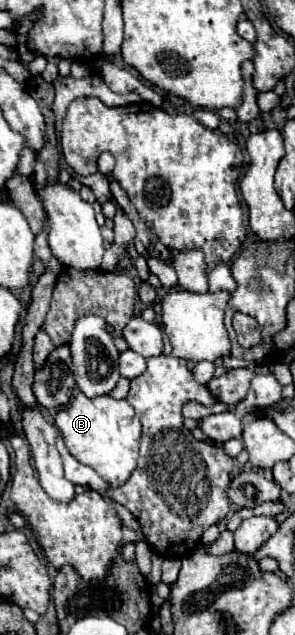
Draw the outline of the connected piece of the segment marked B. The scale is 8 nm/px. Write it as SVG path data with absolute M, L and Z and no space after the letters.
M75 395L73 401L59 411L55 419L61 437L69 453L83 465L93 467L111 487L121 487L137 467L141 423L133 407L123 399L117 401L111 395L101 395L89 399L85 395Z

